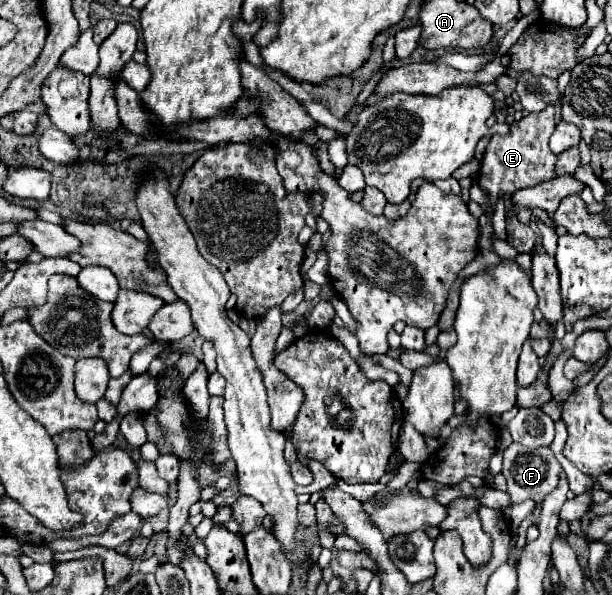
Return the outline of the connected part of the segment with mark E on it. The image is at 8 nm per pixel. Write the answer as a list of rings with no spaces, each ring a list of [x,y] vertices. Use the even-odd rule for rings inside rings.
[[[548,106],[542,112],[528,114],[520,122],[514,122],[506,136],[494,134],[490,138],[484,158],[482,158],[478,184],[490,192],[492,204],[496,204],[500,196],[508,196],[520,188],[536,186],[556,176],[554,174],[556,156],[552,156],[548,148],[548,138],[552,136],[554,126],[556,126],[556,112],[554,112],[554,106]]]

